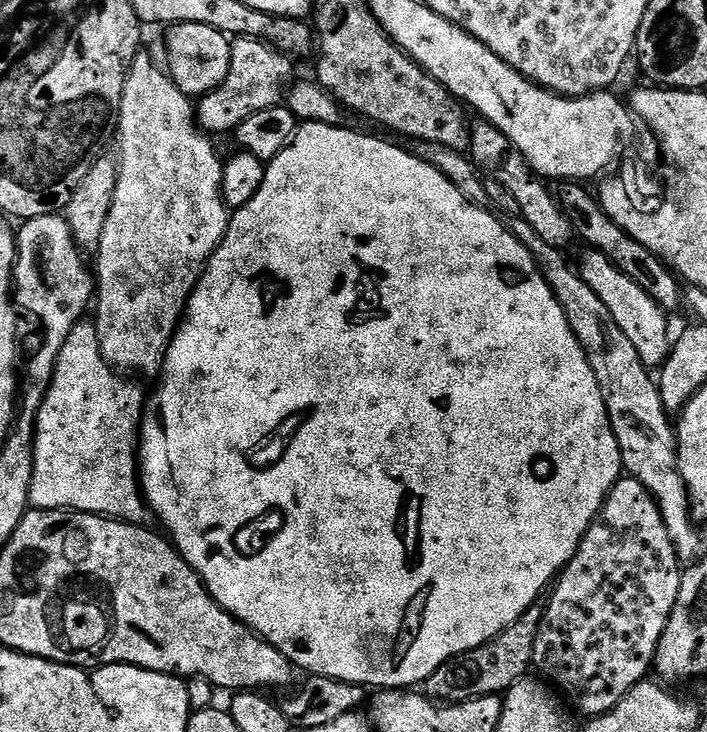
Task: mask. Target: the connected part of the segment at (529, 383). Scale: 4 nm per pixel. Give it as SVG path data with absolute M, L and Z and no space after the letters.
M301 123L294 139L273 160L267 161L264 181L258 194L254 194L246 206L231 213L224 240L204 265L204 275L192 291L188 311L184 313L184 319L168 348L163 369L158 376L160 389L153 400L151 397L144 413L144 422L140 425L141 451L138 464L144 499L149 507L159 521L168 527L167 535L185 562L204 581L209 594L236 619L274 645L297 669L305 668L305 673L362 684L372 690L408 690L423 685L428 676L438 670L438 666L452 657L461 656L471 648L481 648L499 632L505 632L523 612L537 603L540 591L557 579L558 574L572 560L572 555L580 548L588 528L600 515L609 490L621 479L624 463L616 431L612 428L612 419L608 416L608 407L598 386L598 378L584 353L583 345L574 334L572 321L556 300L548 278L541 272L531 250L515 236L511 227L499 215L466 199L454 182L442 175L435 166L421 160L415 151L407 152L388 140L379 140L376 136L367 136L364 132L344 127Z

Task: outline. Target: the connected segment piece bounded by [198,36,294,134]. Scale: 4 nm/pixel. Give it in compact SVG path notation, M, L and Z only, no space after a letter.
M242 36L231 41L230 70L213 92L207 92L198 100L198 123L205 133L235 133L236 127L250 114L258 114L258 110L270 110L277 107L285 99L286 89L293 83L293 57L276 51L271 44L255 40L250 36Z

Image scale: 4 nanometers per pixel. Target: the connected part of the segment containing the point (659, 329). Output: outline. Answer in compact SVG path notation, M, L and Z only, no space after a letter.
M584 250L580 256L580 264L578 263L578 271L582 282L586 282L586 286L590 286L590 290L594 290L598 298L602 298L602 302L606 302L610 314L614 314L614 322L622 326L622 334L626 334L626 338L634 342L638 358L642 358L642 362L650 370L659 369L667 360L674 340L671 335L668 337L668 316L664 313L667 311L656 301L656 297L644 290L634 278L620 272L614 262L610 262L610 258L606 258L606 254L601 252Z

